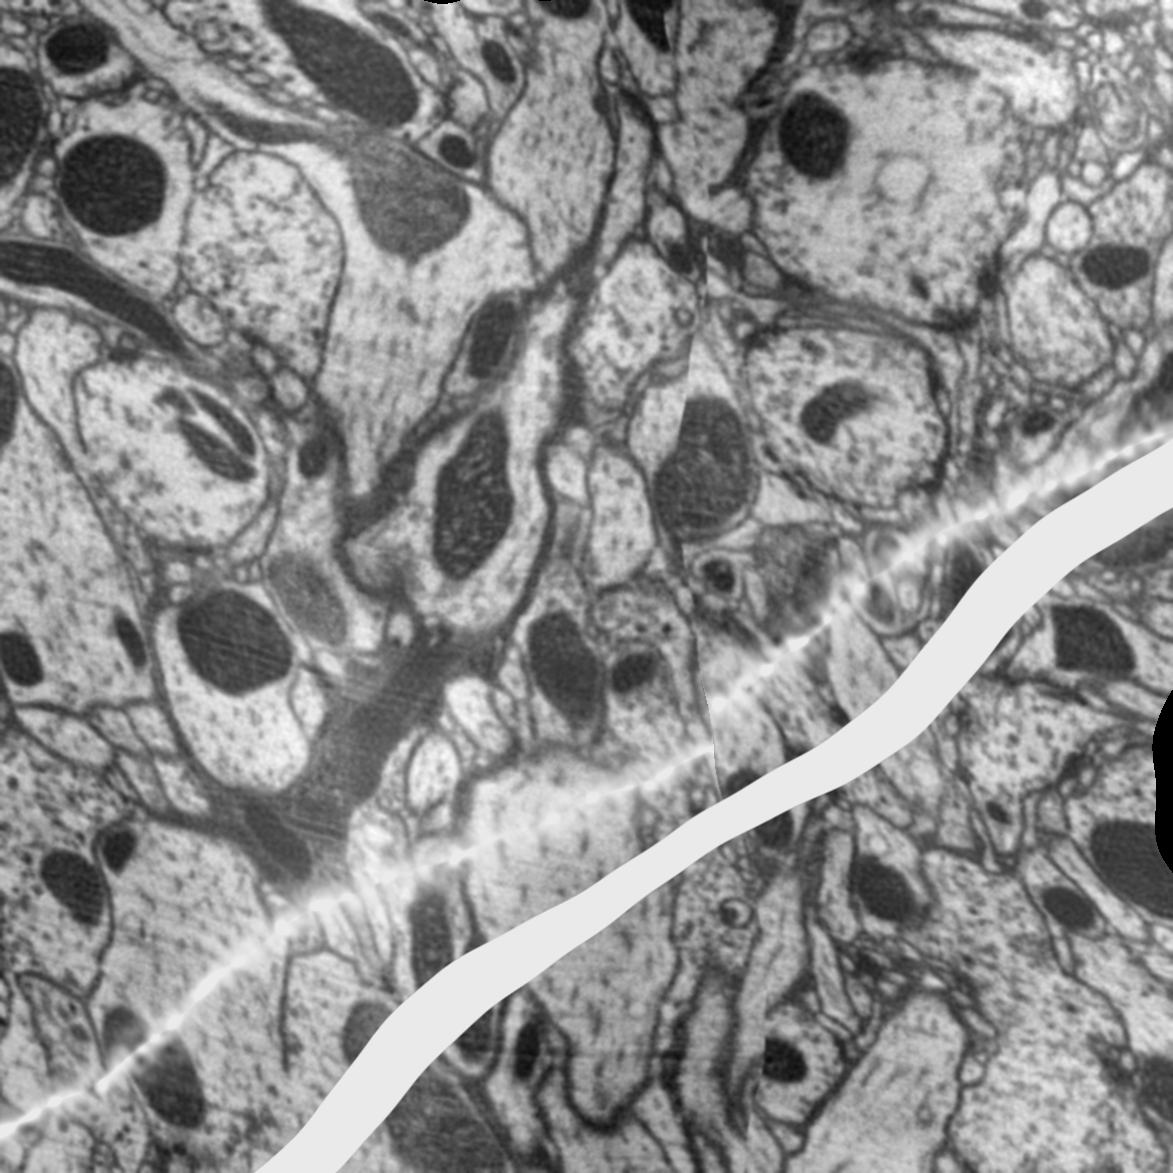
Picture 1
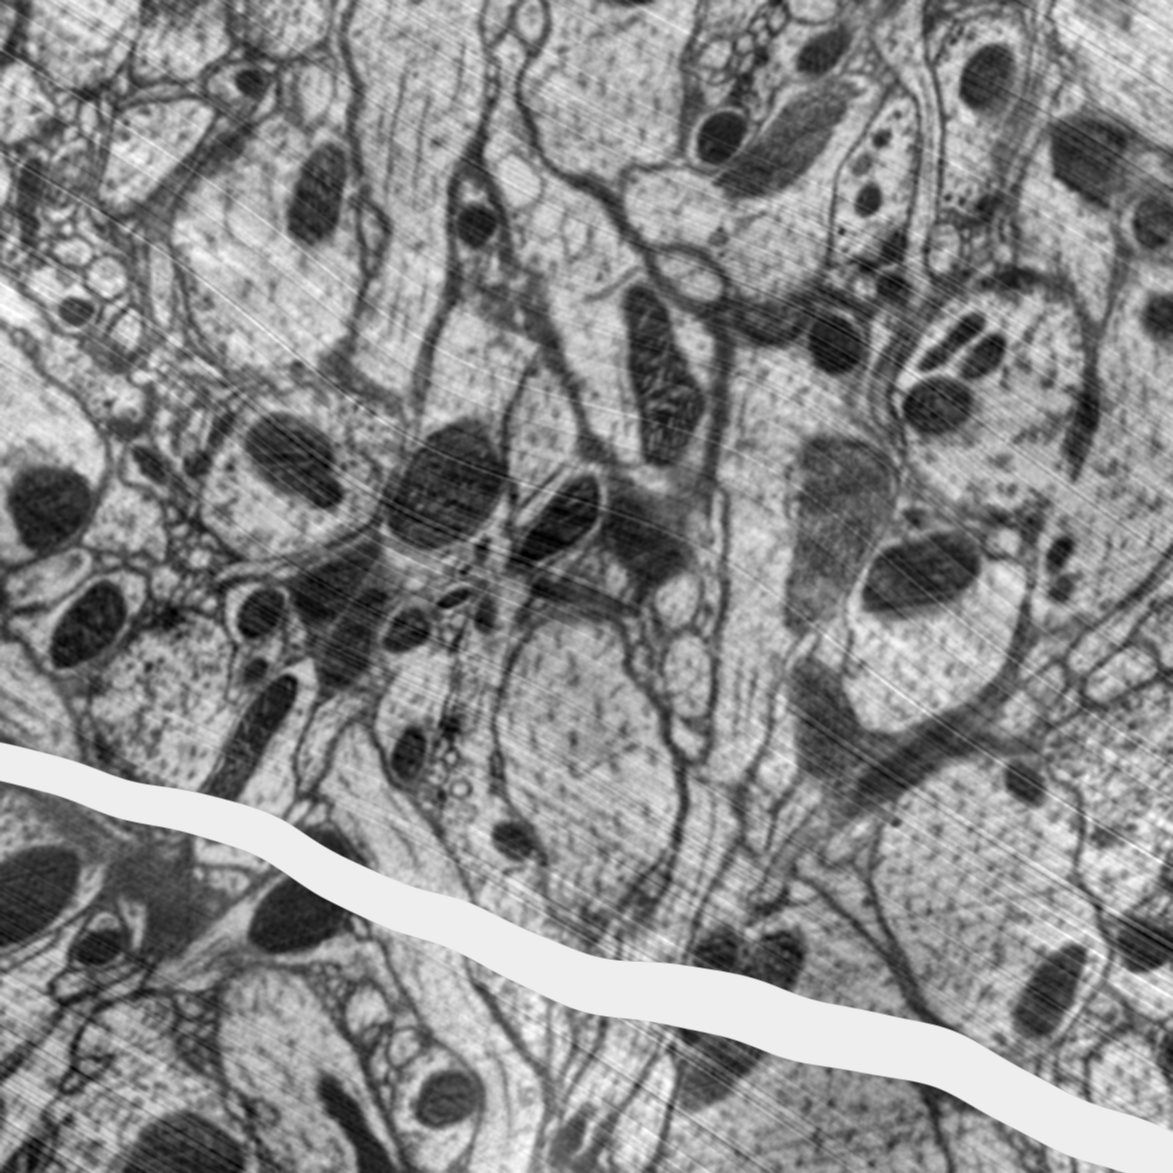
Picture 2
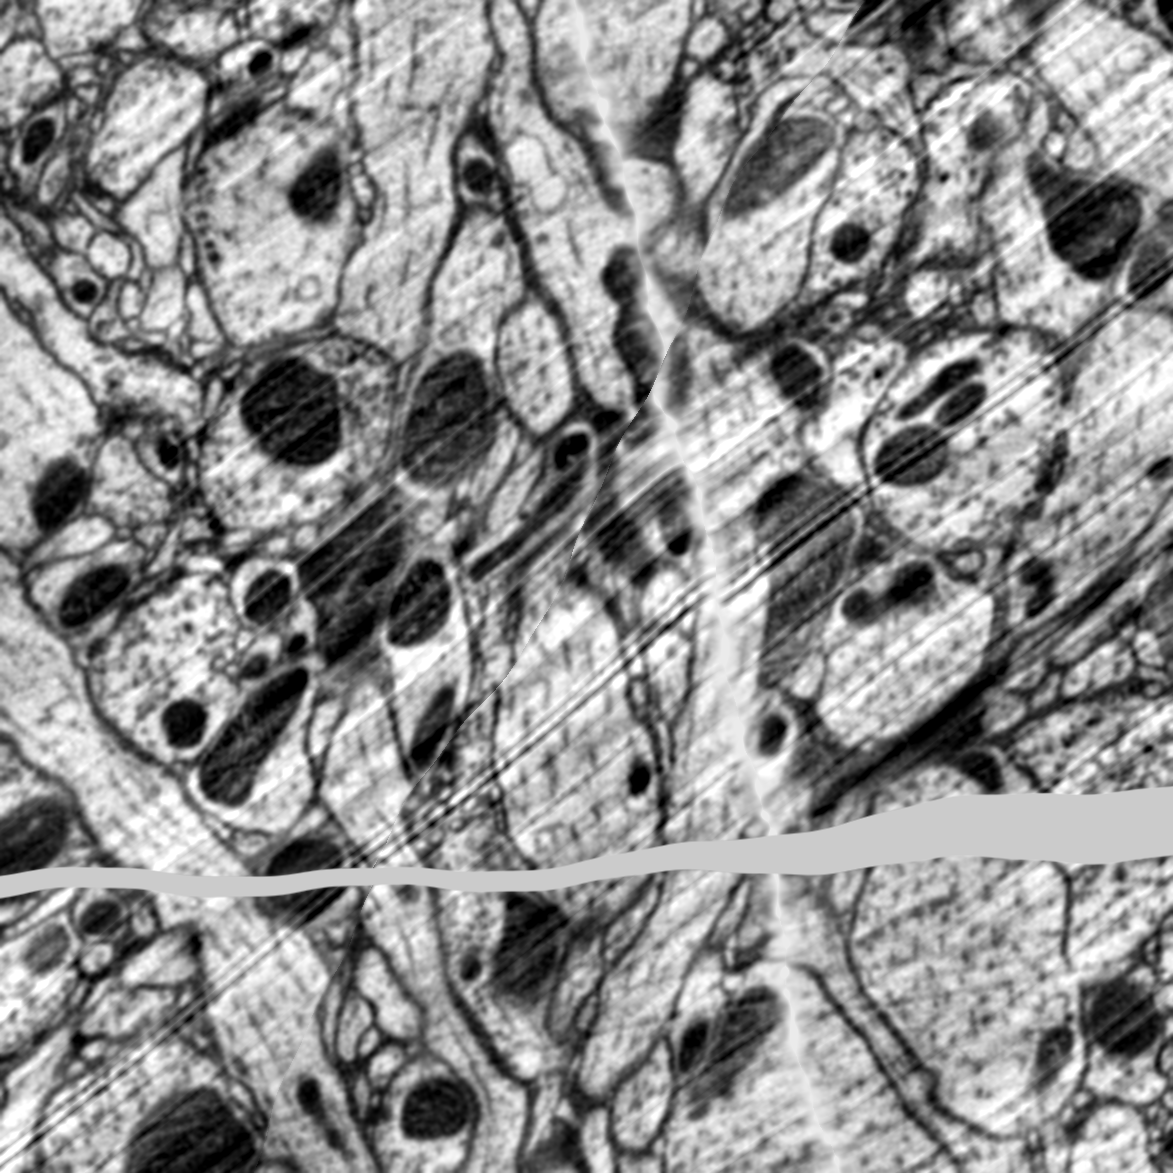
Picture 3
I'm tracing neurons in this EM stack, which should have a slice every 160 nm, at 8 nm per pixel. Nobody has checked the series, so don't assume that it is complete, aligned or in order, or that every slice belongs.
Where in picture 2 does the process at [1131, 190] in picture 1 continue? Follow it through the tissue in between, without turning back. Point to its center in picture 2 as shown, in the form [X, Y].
[59, 289]

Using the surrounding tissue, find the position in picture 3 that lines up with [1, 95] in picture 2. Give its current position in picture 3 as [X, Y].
[1, 62]

